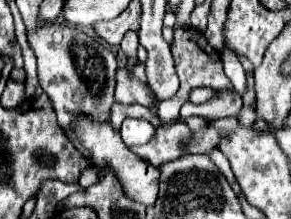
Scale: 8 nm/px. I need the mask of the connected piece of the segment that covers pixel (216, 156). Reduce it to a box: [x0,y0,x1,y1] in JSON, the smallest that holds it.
[210,149,236,183]

